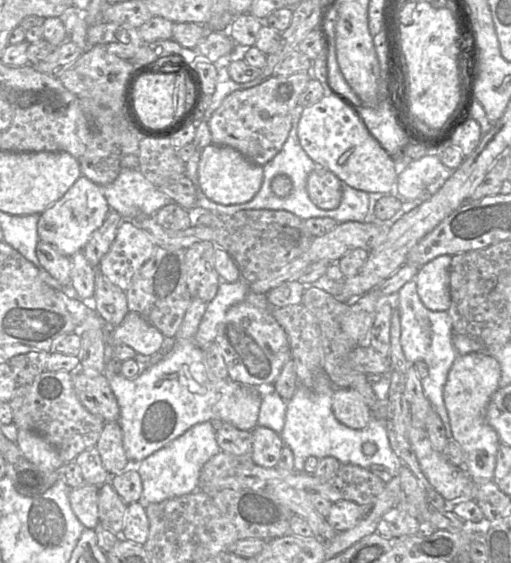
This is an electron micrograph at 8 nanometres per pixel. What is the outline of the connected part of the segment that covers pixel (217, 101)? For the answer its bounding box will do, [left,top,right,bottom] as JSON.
[202,45,263,119]

